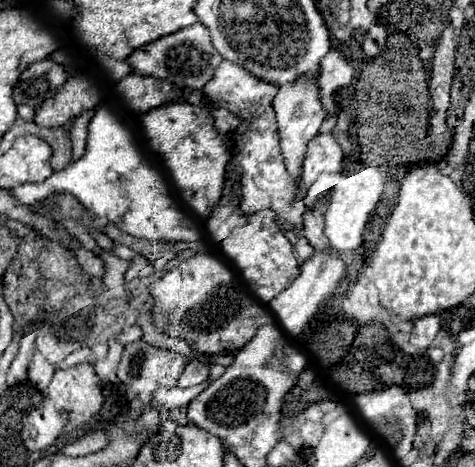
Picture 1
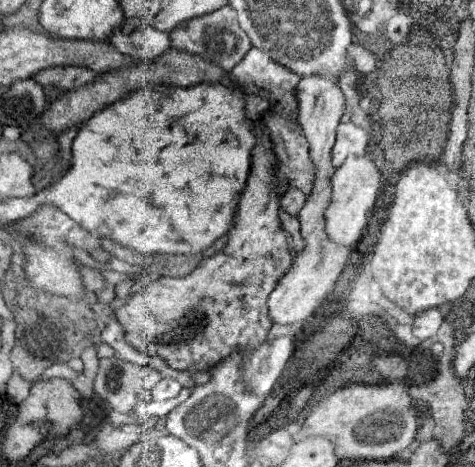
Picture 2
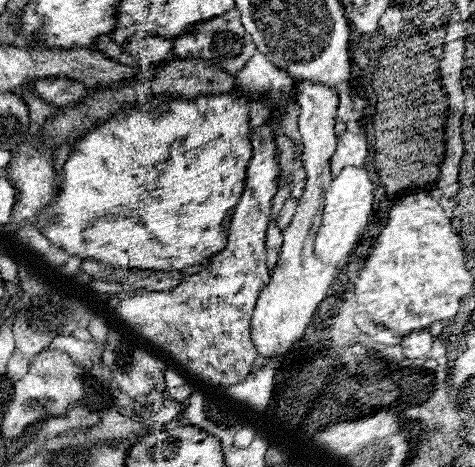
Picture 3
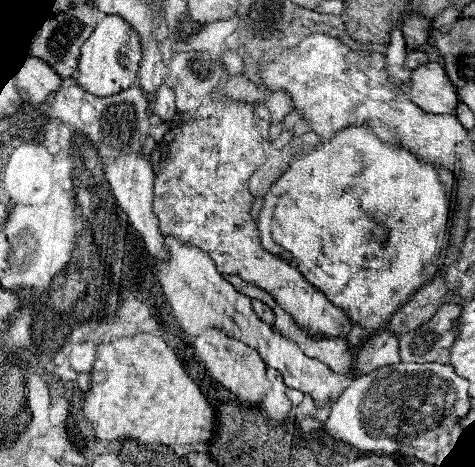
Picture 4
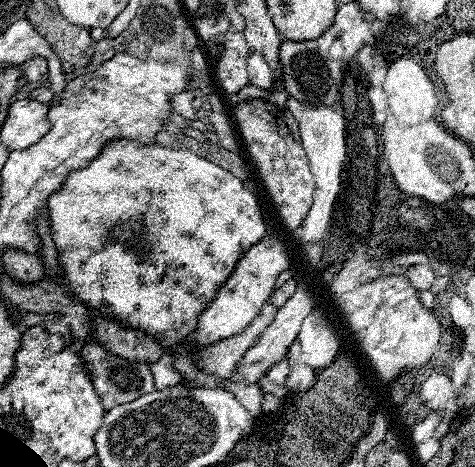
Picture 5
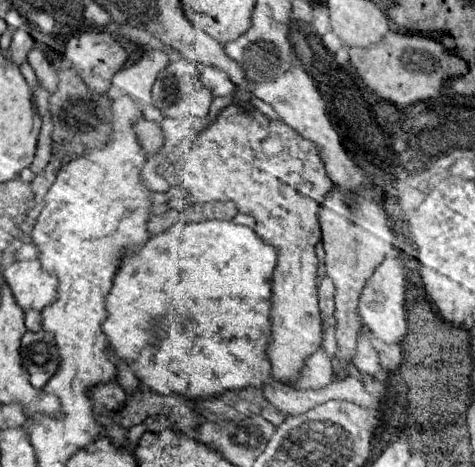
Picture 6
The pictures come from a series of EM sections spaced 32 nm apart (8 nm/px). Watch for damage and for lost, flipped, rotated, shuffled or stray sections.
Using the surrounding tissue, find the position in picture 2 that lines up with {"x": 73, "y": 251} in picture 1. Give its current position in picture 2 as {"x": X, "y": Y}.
{"x": 67, "y": 262}

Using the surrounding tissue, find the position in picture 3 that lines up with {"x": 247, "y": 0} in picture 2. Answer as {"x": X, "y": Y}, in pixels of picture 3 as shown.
{"x": 251, "y": 1}

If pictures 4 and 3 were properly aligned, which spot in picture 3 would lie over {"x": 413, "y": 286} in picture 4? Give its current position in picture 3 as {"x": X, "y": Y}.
{"x": 184, "y": 103}

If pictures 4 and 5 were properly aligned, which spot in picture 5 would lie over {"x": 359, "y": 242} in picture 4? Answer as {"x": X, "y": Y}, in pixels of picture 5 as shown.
{"x": 164, "y": 247}

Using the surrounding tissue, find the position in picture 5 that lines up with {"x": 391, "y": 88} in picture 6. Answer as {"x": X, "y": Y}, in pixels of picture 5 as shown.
{"x": 404, "y": 171}

